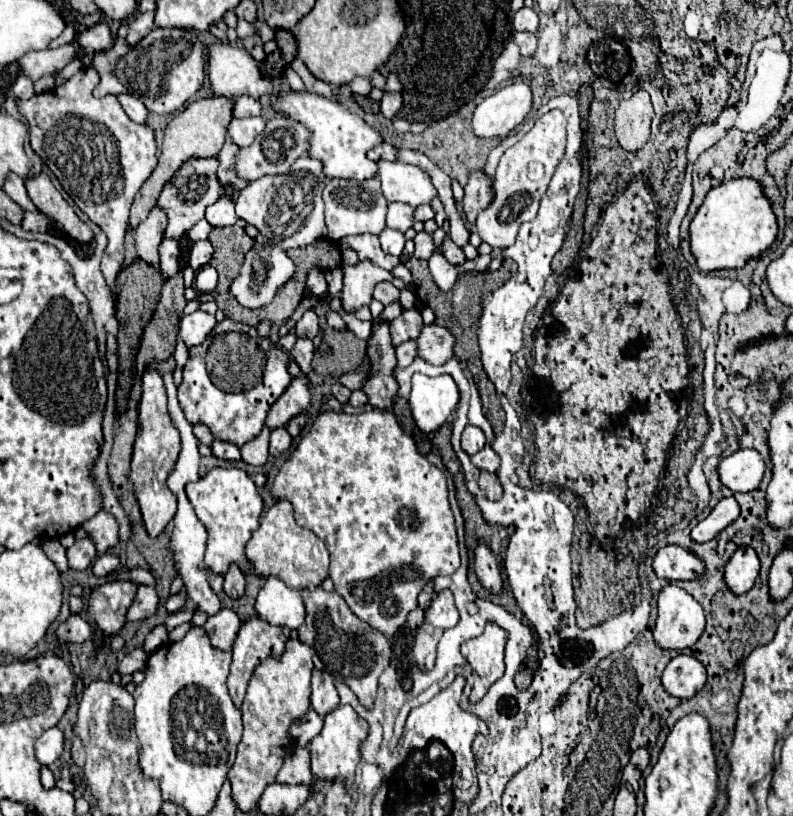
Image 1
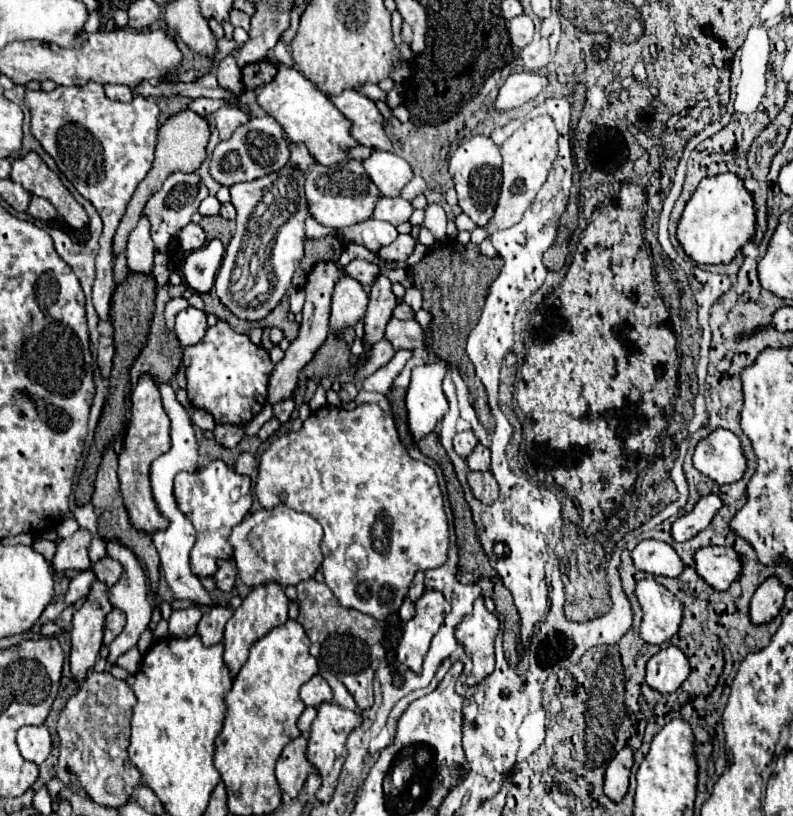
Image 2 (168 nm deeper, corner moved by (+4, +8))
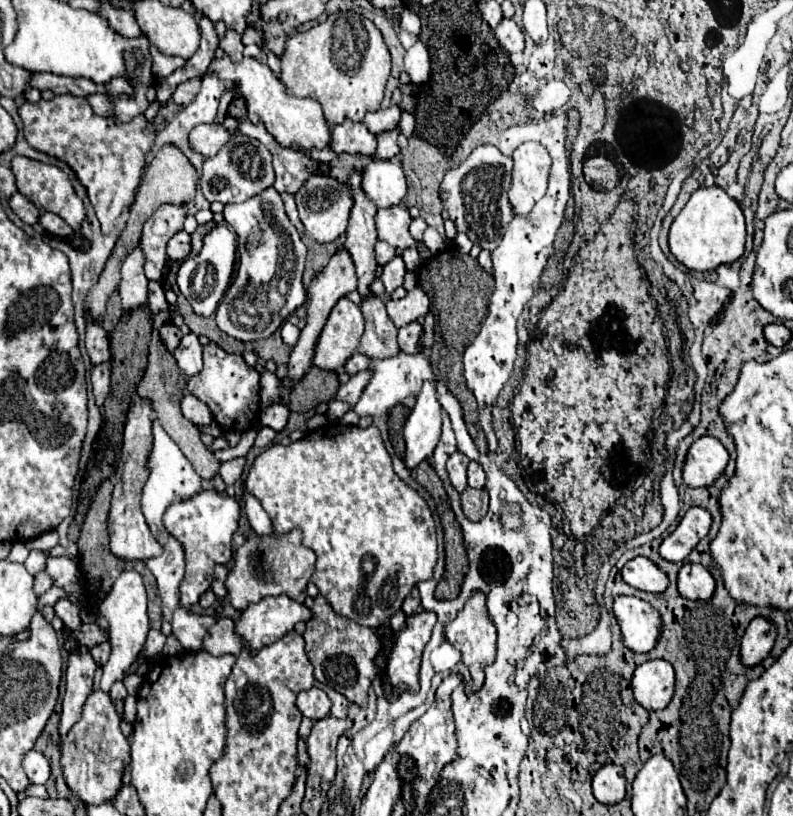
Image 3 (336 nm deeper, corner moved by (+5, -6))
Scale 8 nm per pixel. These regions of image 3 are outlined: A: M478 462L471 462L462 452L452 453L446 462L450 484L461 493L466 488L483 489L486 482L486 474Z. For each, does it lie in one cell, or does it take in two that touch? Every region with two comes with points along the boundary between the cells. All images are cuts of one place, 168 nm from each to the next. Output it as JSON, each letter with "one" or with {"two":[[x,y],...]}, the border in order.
{"A":{"two":[[470,461],[466,466],[466,481],[469,487]]}}

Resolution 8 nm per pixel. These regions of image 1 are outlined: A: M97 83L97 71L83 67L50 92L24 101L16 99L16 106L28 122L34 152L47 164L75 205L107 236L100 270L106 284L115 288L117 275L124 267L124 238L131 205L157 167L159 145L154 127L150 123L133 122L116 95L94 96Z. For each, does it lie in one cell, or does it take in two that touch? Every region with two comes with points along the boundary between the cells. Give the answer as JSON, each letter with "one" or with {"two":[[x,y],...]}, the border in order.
{"A":"one"}

